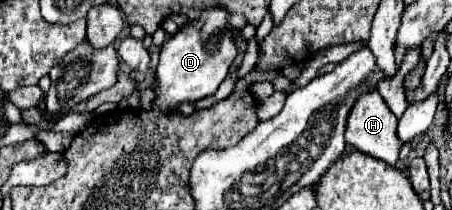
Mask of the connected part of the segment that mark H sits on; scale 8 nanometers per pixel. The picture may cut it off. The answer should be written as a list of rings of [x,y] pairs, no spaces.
[[[372,90],[368,94],[362,94],[354,104],[354,108],[350,110],[344,138],[346,138],[346,144],[356,148],[358,152],[364,152],[372,158],[384,160],[386,164],[394,166],[398,162],[398,152],[402,148],[402,142],[396,136],[396,124],[398,124],[398,118],[390,112],[390,108],[386,106],[378,90]]]

